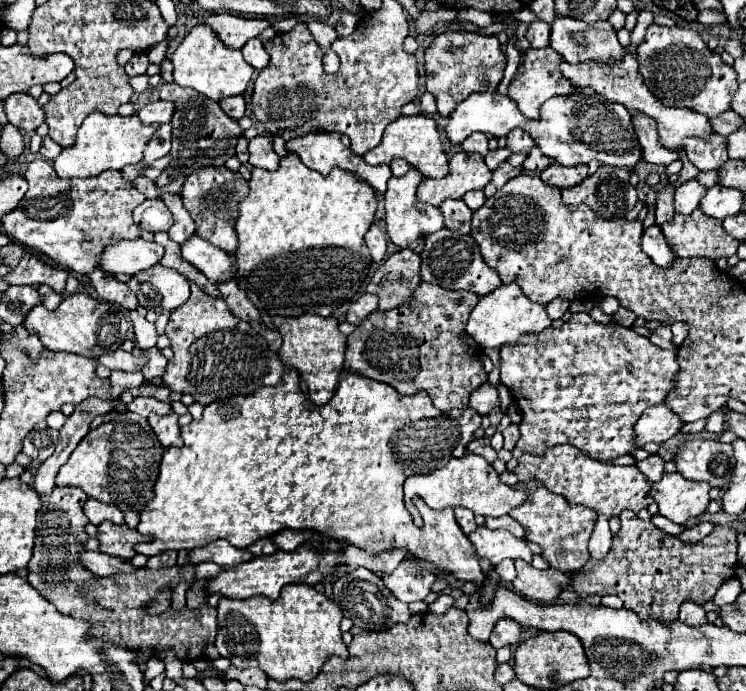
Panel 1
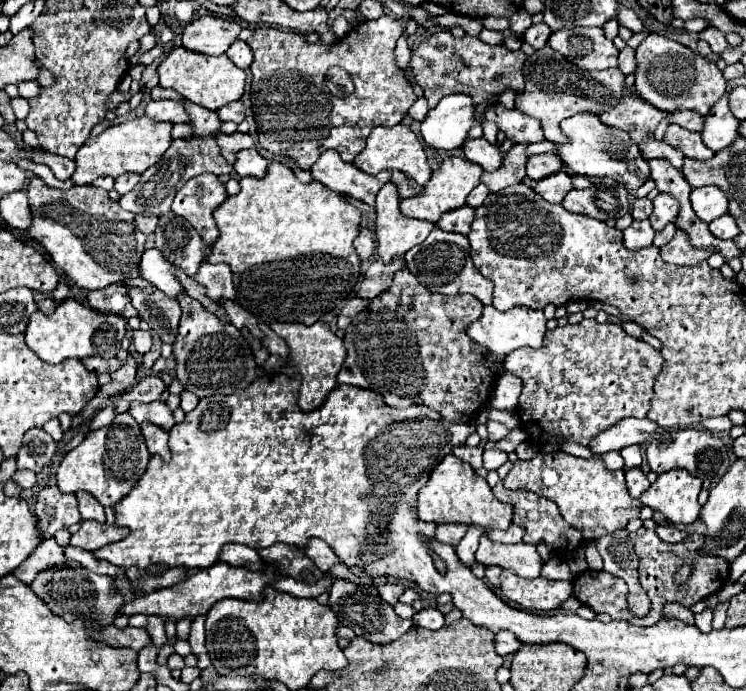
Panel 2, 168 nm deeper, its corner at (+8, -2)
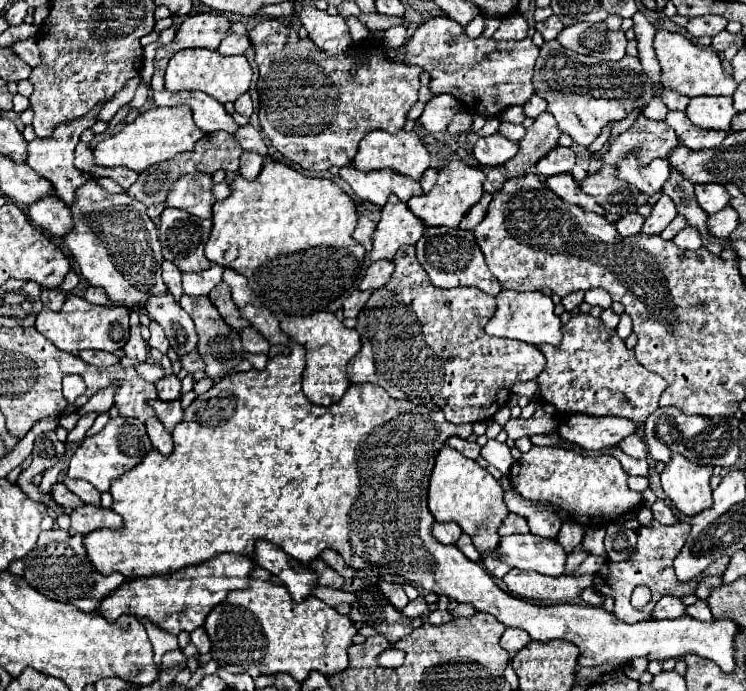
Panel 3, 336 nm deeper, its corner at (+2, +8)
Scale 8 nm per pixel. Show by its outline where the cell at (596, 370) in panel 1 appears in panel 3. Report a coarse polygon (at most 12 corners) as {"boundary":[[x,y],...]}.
{"boundary":[[592,314],[540,344],[538,396],[558,420],[638,424],[666,382]]}

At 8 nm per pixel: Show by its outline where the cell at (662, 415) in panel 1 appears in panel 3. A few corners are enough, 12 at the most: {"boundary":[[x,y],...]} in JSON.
{"boundary":[[570,416],[560,436],[588,450],[616,446],[634,420]]}

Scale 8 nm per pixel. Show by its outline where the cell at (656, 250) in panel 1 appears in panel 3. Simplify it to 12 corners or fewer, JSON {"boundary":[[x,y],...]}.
{"boundary":[[638,212],[624,214],[616,228],[620,236],[642,232],[644,216]]}

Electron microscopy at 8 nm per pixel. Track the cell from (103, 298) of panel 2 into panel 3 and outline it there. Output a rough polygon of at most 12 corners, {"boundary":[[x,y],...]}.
{"boundary":[[90,286],[84,298],[92,304],[110,304],[102,288]]}

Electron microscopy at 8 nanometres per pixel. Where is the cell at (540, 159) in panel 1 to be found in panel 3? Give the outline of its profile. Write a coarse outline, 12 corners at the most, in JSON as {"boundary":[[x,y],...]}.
{"boundary":[[552,148],[536,164],[536,174],[554,176],[570,172],[574,152]]}

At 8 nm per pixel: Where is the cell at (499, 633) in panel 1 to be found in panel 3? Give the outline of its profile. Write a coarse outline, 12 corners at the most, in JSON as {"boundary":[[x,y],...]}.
{"boundary":[[506,628],[500,640],[510,654],[530,642],[528,632]]}

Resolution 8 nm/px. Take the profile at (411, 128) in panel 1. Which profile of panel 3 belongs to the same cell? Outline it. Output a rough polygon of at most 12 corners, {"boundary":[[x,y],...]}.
{"boundary":[[372,130],[358,170],[392,168],[420,180],[430,152],[412,130]]}

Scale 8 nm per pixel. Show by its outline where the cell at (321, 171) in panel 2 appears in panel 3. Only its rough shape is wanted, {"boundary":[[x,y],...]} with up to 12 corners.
{"boundary":[[352,162],[340,178],[358,198],[384,206],[422,194],[420,182],[392,170],[362,172]]}

